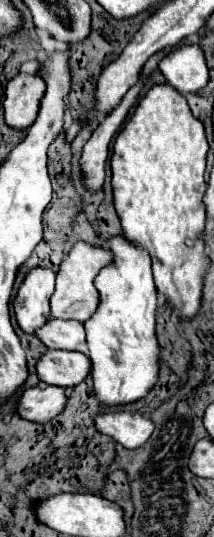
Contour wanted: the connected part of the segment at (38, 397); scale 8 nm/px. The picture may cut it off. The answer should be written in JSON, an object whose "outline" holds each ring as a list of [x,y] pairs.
{"outline":[[[35,386],[27,388],[17,404],[19,416],[31,422],[51,422],[63,412],[67,404],[65,388],[59,386]]]}

